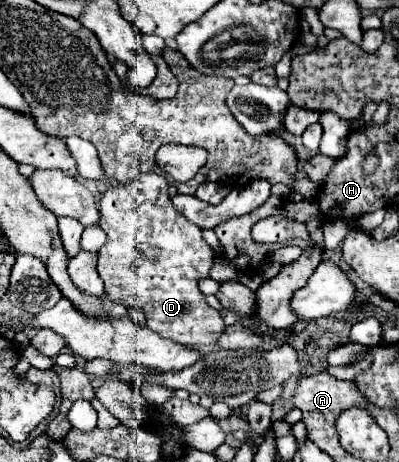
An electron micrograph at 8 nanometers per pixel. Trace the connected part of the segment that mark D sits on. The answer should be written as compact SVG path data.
M146 173L136 181L122 187L108 187L100 201L100 223L108 239L98 251L98 273L104 281L104 291L110 301L122 303L124 307L140 307L146 313L148 327L162 337L170 337L182 345L190 345L200 351L208 351L224 333L224 321L220 313L206 305L204 295L198 289L198 279L208 277L214 263L212 247L202 239L202 229L186 217L182 217L174 205L170 205L168 183L158 173Z

